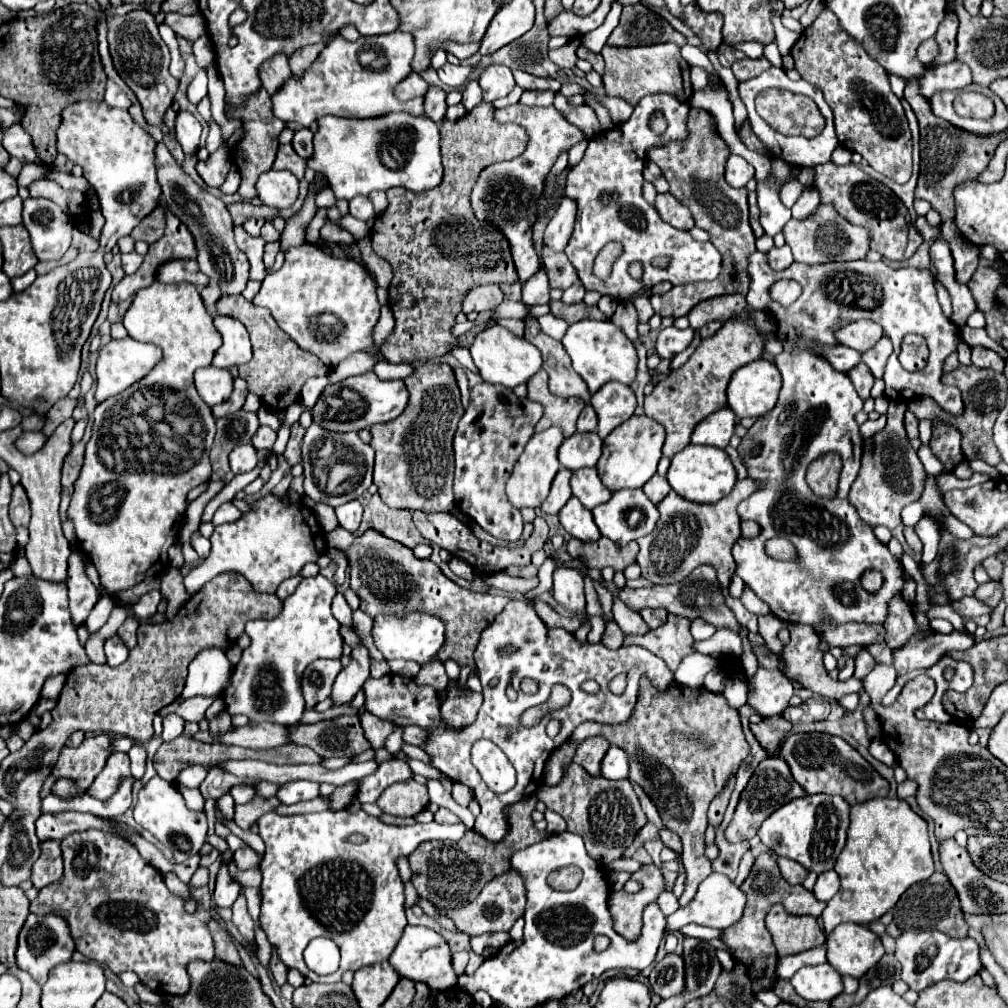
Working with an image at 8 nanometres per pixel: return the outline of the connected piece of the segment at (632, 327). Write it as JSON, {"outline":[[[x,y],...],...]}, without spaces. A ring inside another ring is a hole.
{"outline":[[[620,302],[612,316],[612,322],[620,326],[630,341],[637,339],[638,316],[632,303]]]}

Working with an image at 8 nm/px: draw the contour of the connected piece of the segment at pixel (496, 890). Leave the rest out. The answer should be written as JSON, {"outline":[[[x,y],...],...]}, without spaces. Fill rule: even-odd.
{"outline":[[[510,870],[498,878],[494,878],[478,896],[478,900],[474,900],[472,904],[460,908],[460,910],[452,910],[452,912],[442,912],[446,916],[450,916],[456,926],[470,934],[470,936],[478,936],[484,932],[508,932],[514,922],[524,914],[524,906],[526,906],[526,888],[524,882],[520,878],[520,874],[516,870]]]}

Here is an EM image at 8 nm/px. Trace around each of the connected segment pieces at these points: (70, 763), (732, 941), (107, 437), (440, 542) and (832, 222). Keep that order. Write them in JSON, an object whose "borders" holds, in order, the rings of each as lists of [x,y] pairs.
{"borders":[[[[100,734],[94,738],[86,738],[78,748],[64,746],[60,758],[52,770],[52,776],[74,780],[80,790],[88,790],[94,778],[102,772],[108,758],[110,738]]],[[[764,852],[760,858],[756,858],[756,862],[754,862],[754,866],[750,870],[750,876],[744,880],[744,884],[740,888],[748,896],[748,904],[746,904],[744,916],[740,918],[740,922],[736,922],[736,926],[730,926],[728,930],[724,930],[722,940],[730,946],[732,956],[742,964],[736,964],[732,974],[722,972],[718,982],[716,982],[716,986],[714,986],[714,992],[718,996],[726,996],[728,1000],[736,1002],[738,998],[730,996],[730,984],[738,982],[744,988],[744,996],[740,1000],[750,1004],[750,998],[756,998],[756,992],[760,992],[764,988],[772,988],[774,982],[776,982],[776,960],[778,960],[778,956],[776,956],[776,948],[774,948],[771,934],[764,926],[764,918],[766,918],[770,906],[772,904],[782,904],[788,914],[800,914],[800,916],[808,914],[808,916],[816,916],[818,918],[822,914],[826,902],[816,900],[814,892],[806,890],[804,886],[788,884],[780,876],[780,870],[778,870],[778,864],[776,864],[776,856],[768,856],[768,852]]],[[[156,280],[152,286],[138,290],[122,322],[132,338],[162,346],[164,358],[140,382],[96,406],[92,438],[84,454],[84,468],[76,480],[68,508],[76,538],[80,540],[84,554],[96,566],[100,582],[108,592],[132,588],[150,572],[160,576],[168,568],[168,548],[178,540],[178,530],[188,506],[188,492],[210,480],[212,468],[208,452],[216,432],[214,416],[210,406],[198,396],[192,376],[198,368],[210,366],[214,352],[222,344],[220,332],[214,328],[198,288],[188,282],[162,284]]],[[[412,512],[412,516],[414,516],[414,522],[416,522],[416,528],[420,530],[420,534],[426,538],[426,540],[430,540],[432,544],[436,544],[436,546],[440,546],[440,548],[446,548],[452,556],[456,556],[456,558],[462,558],[464,562],[468,562],[472,568],[476,568],[476,570],[480,570],[480,572],[500,572],[502,568],[506,568],[506,566],[512,566],[512,564],[516,564],[516,566],[528,566],[530,564],[530,556],[536,552],[536,550],[540,550],[540,548],[544,548],[544,544],[546,544],[546,540],[548,540],[548,524],[544,522],[544,518],[534,518],[534,532],[532,532],[532,536],[526,540],[526,544],[520,548],[520,550],[508,550],[508,548],[494,548],[494,546],[490,546],[490,544],[486,544],[486,542],[480,542],[474,534],[472,534],[472,530],[466,526],[466,524],[462,524],[456,516],[452,516],[452,514],[444,514],[444,512],[440,512],[440,514],[426,514],[426,512]]],[[[820,204],[814,214],[810,214],[804,220],[790,220],[784,226],[784,238],[786,244],[792,248],[794,260],[804,264],[818,264],[818,262],[834,262],[834,260],[860,260],[866,258],[870,250],[870,234],[868,230],[860,226],[852,226],[846,222],[846,218],[840,218],[836,214],[834,206]]]]}

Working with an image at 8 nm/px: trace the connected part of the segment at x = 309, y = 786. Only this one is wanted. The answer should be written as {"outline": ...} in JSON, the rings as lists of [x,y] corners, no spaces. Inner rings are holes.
{"outline":[[[308,780],[286,782],[276,792],[276,798],[282,804],[296,804],[296,802],[302,802],[302,800],[312,800],[316,796],[320,796],[318,782],[308,782]]]}

